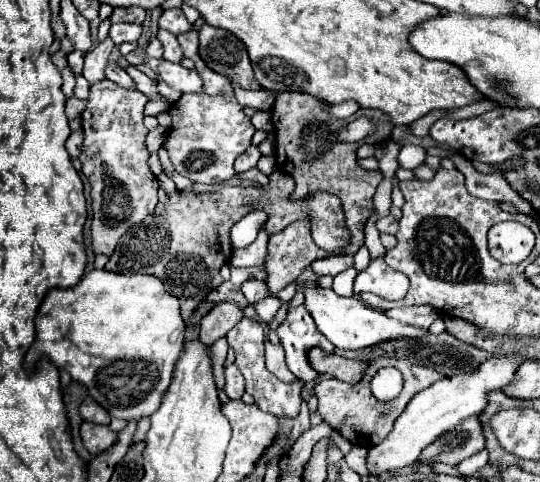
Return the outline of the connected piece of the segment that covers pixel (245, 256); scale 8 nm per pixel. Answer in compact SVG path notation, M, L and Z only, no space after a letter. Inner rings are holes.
M261 230L253 244L249 244L247 248L241 248L241 250L233 250L229 264L231 266L245 266L245 268L249 268L249 266L265 268L267 246L269 246L269 236L265 234L265 230Z

